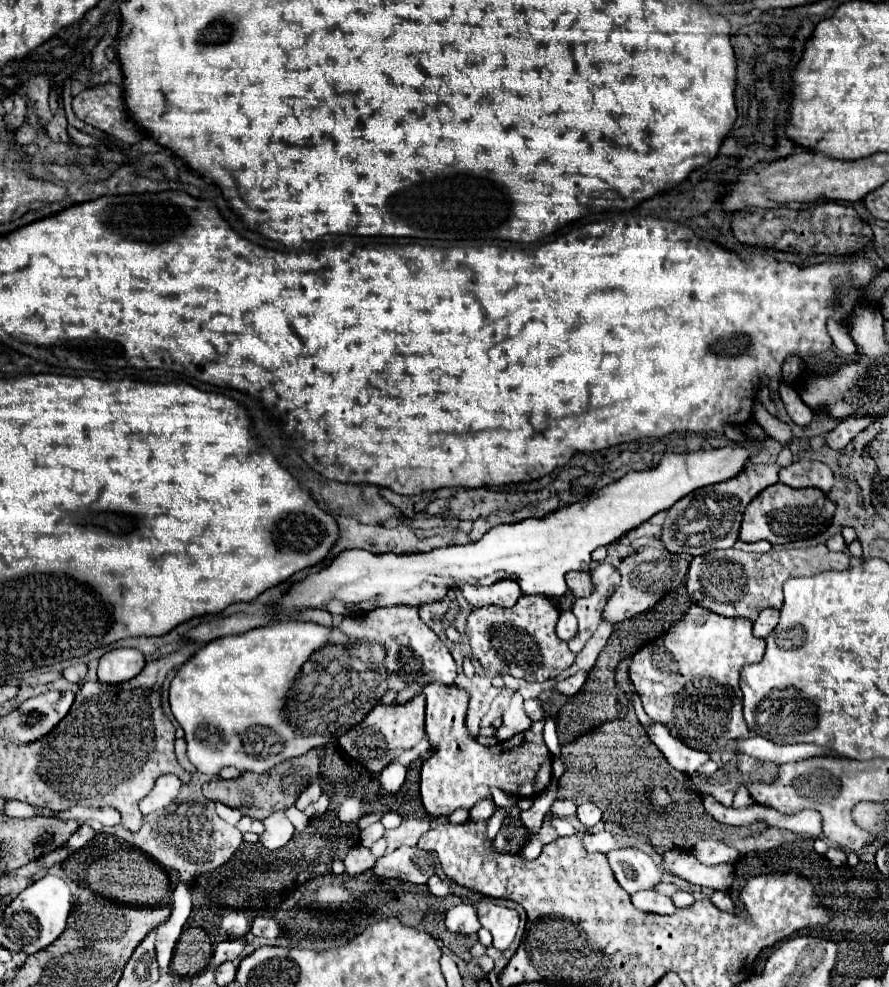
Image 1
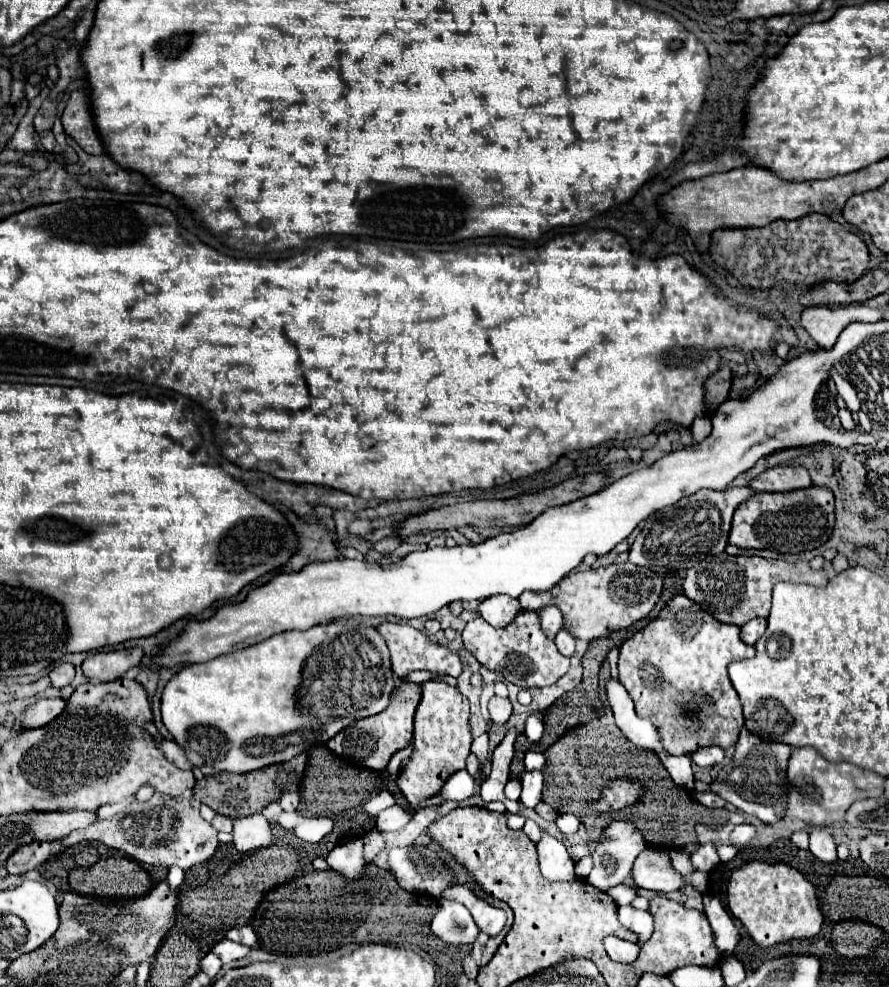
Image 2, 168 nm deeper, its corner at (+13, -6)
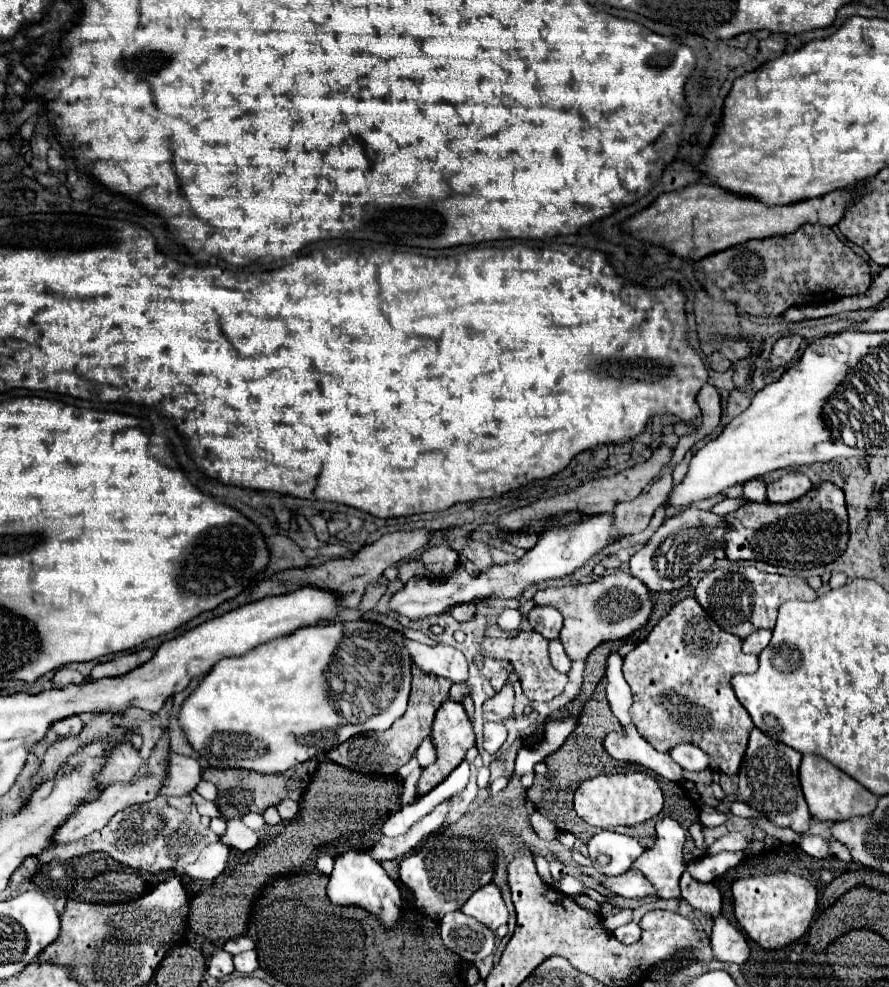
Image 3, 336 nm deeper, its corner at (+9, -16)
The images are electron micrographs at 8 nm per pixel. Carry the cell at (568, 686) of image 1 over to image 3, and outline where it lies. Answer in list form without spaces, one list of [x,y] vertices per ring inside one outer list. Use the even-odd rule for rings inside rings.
[[[565,876],[565,878],[557,880],[555,884],[557,884],[557,888],[559,888],[563,894],[567,894],[567,896],[583,894],[583,888],[585,888],[585,886],[583,886],[577,878],[573,878],[573,876]]]

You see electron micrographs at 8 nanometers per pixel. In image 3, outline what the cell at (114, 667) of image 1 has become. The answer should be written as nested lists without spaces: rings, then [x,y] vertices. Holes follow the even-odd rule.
[[[141,650],[141,652],[131,652],[131,654],[125,654],[125,656],[119,656],[119,658],[113,658],[109,662],[103,662],[103,664],[97,664],[91,672],[91,678],[93,680],[99,680],[99,678],[105,678],[105,676],[123,676],[127,672],[131,672],[133,668],[145,664],[149,658],[153,656],[153,650]]]

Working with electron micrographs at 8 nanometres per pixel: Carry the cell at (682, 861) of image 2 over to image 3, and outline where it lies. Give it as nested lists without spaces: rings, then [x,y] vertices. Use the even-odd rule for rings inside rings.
[[[683,872],[679,878],[681,896],[707,918],[717,918],[721,914],[721,896],[713,884],[701,884],[691,878],[689,872]]]

